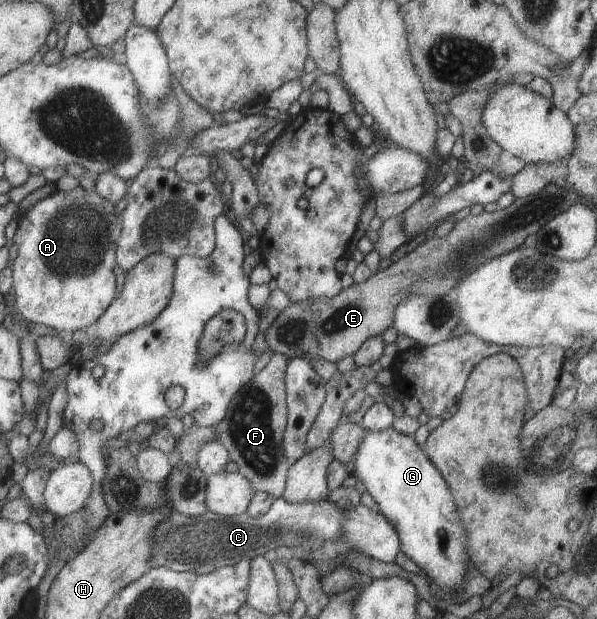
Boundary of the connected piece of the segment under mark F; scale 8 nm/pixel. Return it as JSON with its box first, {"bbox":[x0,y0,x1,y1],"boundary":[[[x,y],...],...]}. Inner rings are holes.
{"bbox":[212,353,292,499],"boundary":[[[273,353],[259,373],[246,382],[235,396],[229,400],[227,412],[221,422],[212,426],[217,432],[217,441],[229,454],[229,460],[237,466],[241,476],[245,476],[251,486],[267,492],[274,499],[283,494],[287,470],[292,462],[287,460],[281,446],[281,436],[286,424],[285,371],[288,358]]]}

